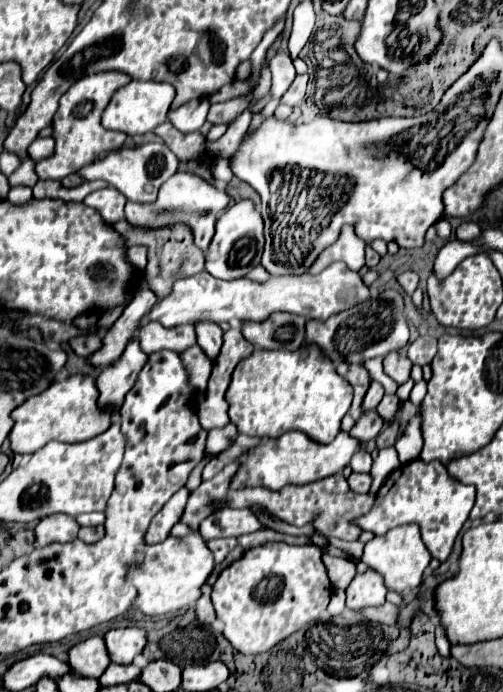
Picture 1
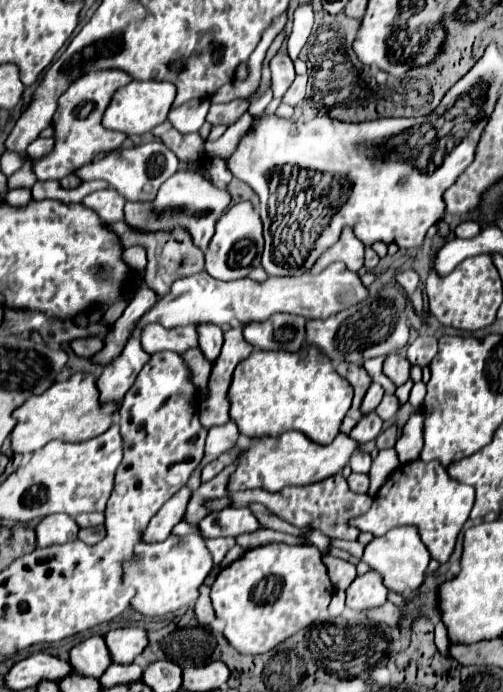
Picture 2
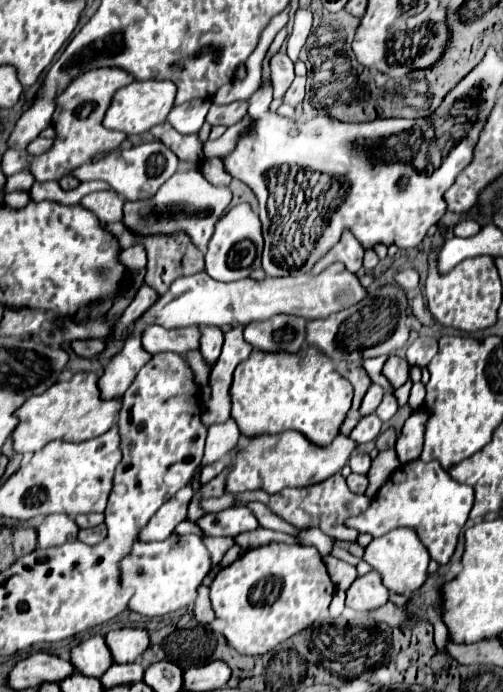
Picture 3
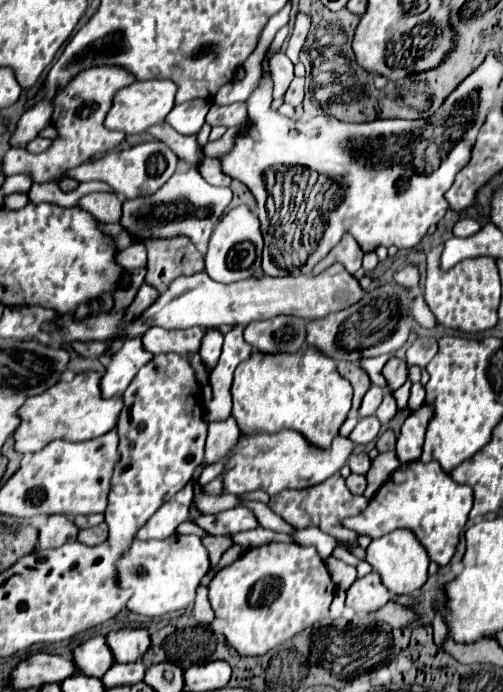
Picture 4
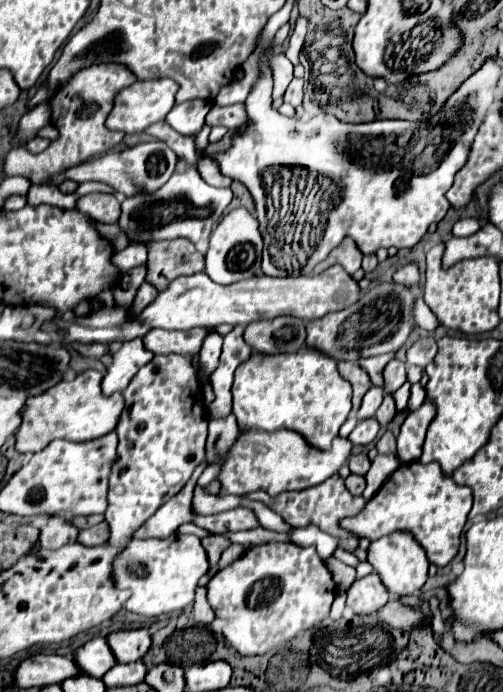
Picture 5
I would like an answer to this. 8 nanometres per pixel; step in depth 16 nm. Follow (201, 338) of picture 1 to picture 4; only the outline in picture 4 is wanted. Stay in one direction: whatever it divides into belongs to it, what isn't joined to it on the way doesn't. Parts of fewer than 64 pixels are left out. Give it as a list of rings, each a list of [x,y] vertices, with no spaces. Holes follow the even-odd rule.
[[[206,328],[206,336],[202,340],[202,348],[200,348],[200,358],[202,364],[206,368],[206,372],[210,374],[212,368],[216,368],[216,360],[220,356],[220,348],[222,348],[222,334],[214,328]]]

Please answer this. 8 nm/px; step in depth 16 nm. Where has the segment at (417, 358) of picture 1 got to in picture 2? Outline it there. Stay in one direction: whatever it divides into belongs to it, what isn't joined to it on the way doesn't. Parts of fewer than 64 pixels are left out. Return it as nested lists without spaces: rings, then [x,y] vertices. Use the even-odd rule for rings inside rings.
[[[418,336],[410,346],[408,346],[408,360],[416,366],[428,366],[430,360],[438,352],[438,342],[428,342],[426,336]]]

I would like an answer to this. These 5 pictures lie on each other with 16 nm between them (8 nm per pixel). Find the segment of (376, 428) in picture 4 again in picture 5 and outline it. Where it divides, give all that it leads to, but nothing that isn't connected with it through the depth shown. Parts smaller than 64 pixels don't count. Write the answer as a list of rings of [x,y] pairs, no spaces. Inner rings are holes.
[[[376,418],[374,420],[360,420],[358,426],[352,430],[352,434],[348,436],[348,440],[354,446],[366,446],[366,444],[376,440],[378,430],[380,430],[380,426],[376,424]]]

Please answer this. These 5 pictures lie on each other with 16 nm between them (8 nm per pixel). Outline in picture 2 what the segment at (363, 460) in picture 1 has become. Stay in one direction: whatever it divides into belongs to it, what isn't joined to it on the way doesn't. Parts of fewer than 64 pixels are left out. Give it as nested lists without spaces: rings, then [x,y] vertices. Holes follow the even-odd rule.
[[[356,452],[356,454],[350,458],[350,468],[352,468],[352,472],[368,474],[368,470],[370,470],[370,462],[372,462],[370,454],[366,454],[366,452]]]

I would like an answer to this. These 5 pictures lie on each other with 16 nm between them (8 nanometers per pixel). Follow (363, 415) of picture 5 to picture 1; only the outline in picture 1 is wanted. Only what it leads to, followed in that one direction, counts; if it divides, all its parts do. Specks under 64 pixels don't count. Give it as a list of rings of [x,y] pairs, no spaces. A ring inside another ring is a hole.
[[[372,382],[370,388],[368,388],[368,392],[366,392],[366,396],[364,396],[362,410],[364,410],[364,412],[366,412],[366,410],[374,410],[374,408],[380,404],[382,396],[384,396],[384,388],[382,388],[382,384]]]

